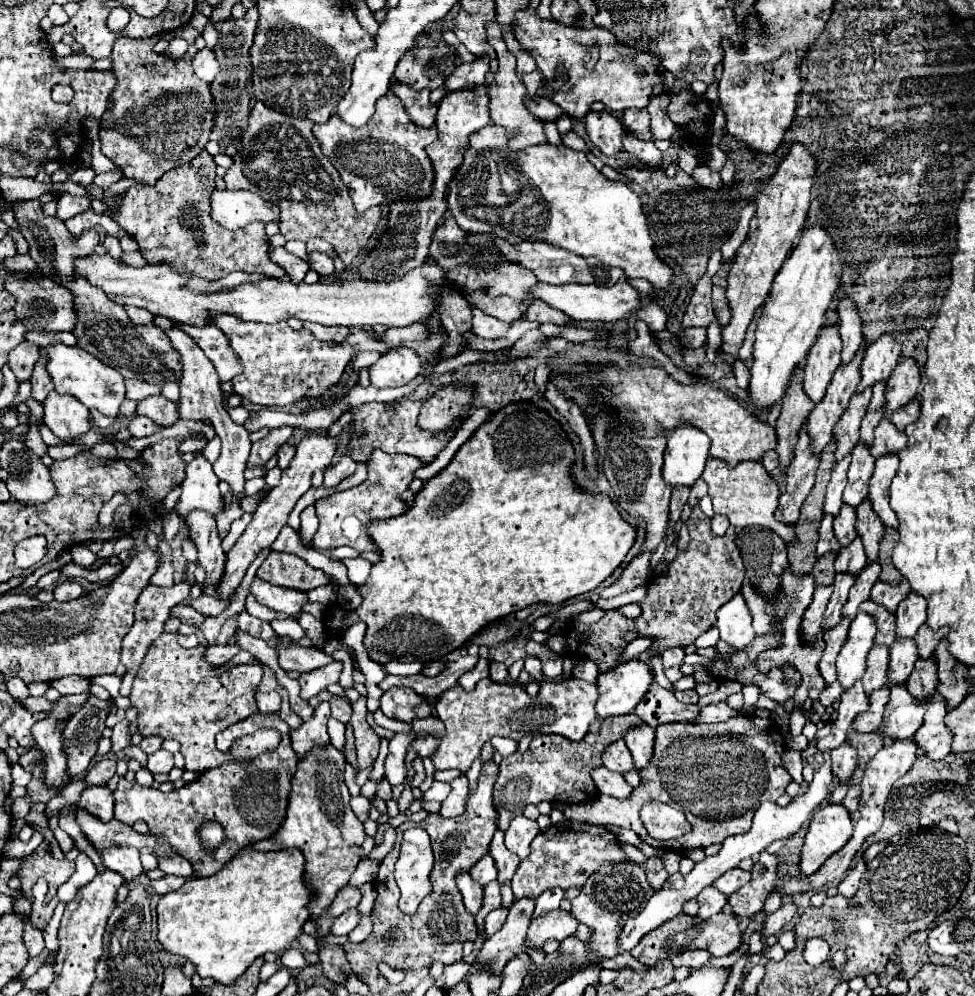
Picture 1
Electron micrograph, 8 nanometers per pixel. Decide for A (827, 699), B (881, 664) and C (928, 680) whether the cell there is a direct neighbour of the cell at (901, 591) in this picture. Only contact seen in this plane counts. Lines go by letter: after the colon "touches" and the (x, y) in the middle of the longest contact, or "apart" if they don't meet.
A: apart
B: apart
C: apart

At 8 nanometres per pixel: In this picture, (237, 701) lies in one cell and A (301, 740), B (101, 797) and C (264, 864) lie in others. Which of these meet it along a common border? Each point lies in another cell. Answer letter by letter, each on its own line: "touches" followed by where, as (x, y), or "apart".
A: apart
B: apart
C: apart

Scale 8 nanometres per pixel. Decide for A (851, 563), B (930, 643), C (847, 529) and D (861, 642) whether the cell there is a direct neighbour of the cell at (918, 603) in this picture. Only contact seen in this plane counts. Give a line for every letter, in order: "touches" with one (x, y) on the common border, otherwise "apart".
A: apart
B: touches (918, 629)
C: apart
D: apart

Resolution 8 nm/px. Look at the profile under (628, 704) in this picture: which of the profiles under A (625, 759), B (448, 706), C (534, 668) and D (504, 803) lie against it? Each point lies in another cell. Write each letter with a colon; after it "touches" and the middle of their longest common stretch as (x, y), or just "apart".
A: apart
B: touches (596, 700)
C: apart
D: touches (616, 716)

